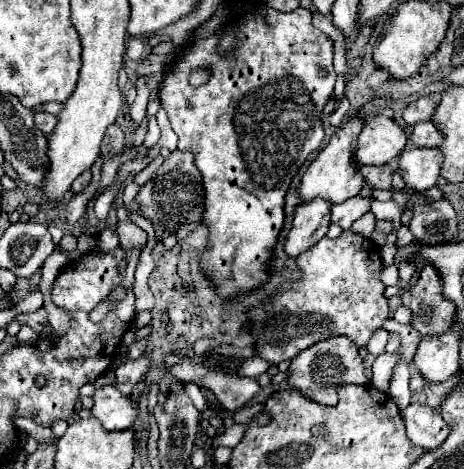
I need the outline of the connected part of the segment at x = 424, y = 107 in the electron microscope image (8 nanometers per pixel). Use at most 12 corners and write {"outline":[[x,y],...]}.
{"outline":[[440,93],[420,97],[404,109],[404,121],[428,121],[440,103]]}

